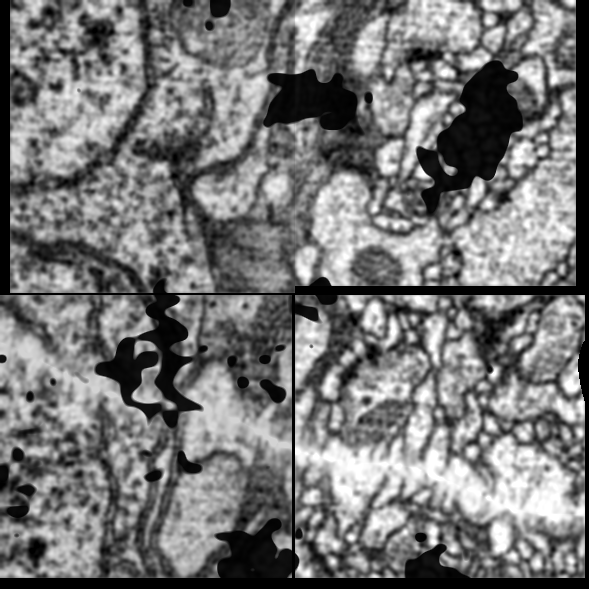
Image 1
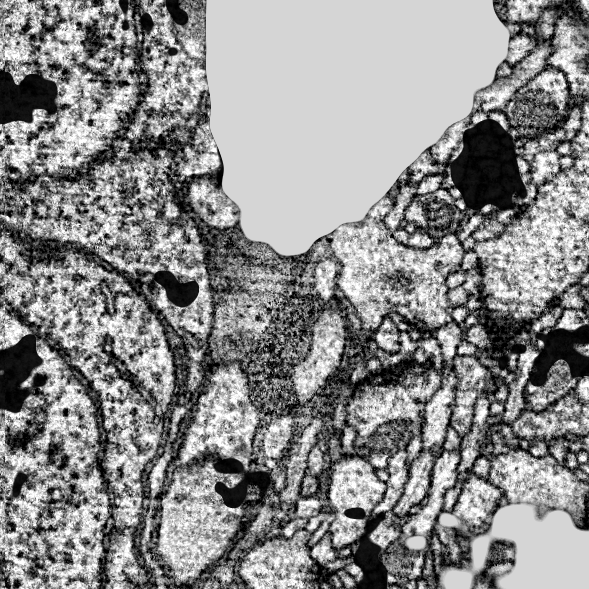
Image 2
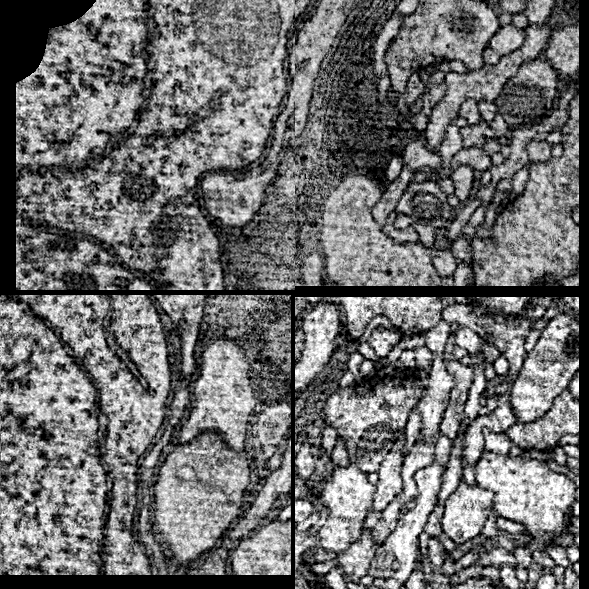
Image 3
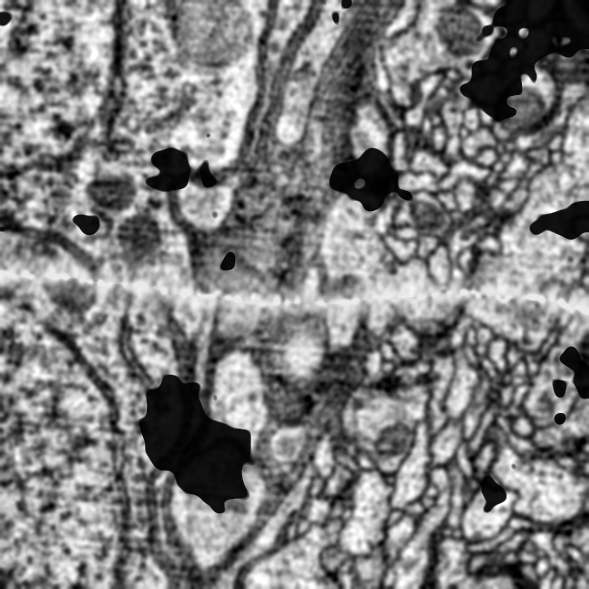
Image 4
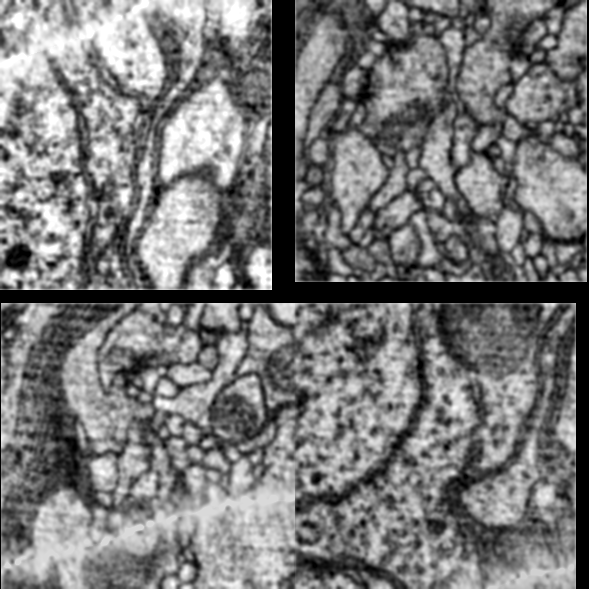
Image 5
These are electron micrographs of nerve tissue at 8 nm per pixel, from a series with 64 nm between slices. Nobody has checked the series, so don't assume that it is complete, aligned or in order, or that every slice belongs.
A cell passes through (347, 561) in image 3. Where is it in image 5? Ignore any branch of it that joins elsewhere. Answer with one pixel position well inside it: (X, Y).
(397, 213)

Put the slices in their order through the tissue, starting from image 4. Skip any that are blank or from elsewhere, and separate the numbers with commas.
4, 3, 2, 1, 5

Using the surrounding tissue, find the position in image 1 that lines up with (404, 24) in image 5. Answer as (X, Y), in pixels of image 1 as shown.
(384, 320)

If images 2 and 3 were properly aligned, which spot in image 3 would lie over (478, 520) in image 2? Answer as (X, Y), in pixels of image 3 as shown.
(468, 522)

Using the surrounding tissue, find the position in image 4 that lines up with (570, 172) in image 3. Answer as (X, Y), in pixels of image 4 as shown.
(570, 180)

